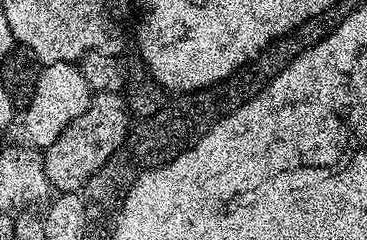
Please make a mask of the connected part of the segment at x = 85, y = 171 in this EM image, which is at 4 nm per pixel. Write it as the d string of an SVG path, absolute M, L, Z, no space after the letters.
M95 93L91 105L53 143L42 150L45 175L52 190L59 193L79 193L87 180L101 168L125 143L133 128L133 117L123 93Z

